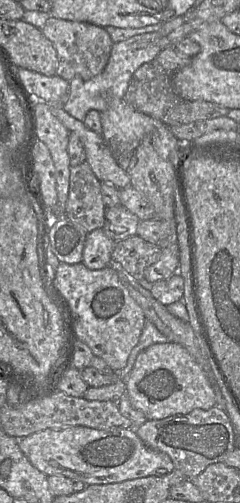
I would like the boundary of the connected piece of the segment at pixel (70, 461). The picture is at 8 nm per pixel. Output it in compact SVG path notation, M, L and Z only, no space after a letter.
M77 425L64 429L45 429L17 439L22 452L39 471L47 476L63 475L86 485L162 476L174 470L170 457L146 446L134 428L101 430Z

